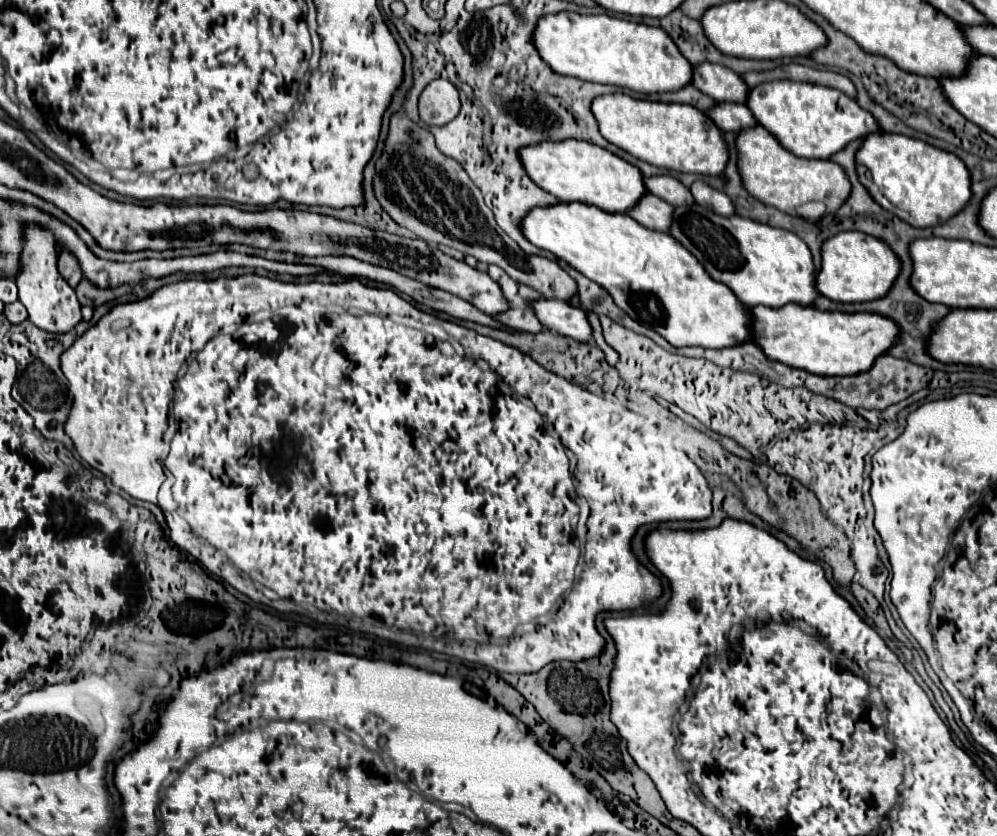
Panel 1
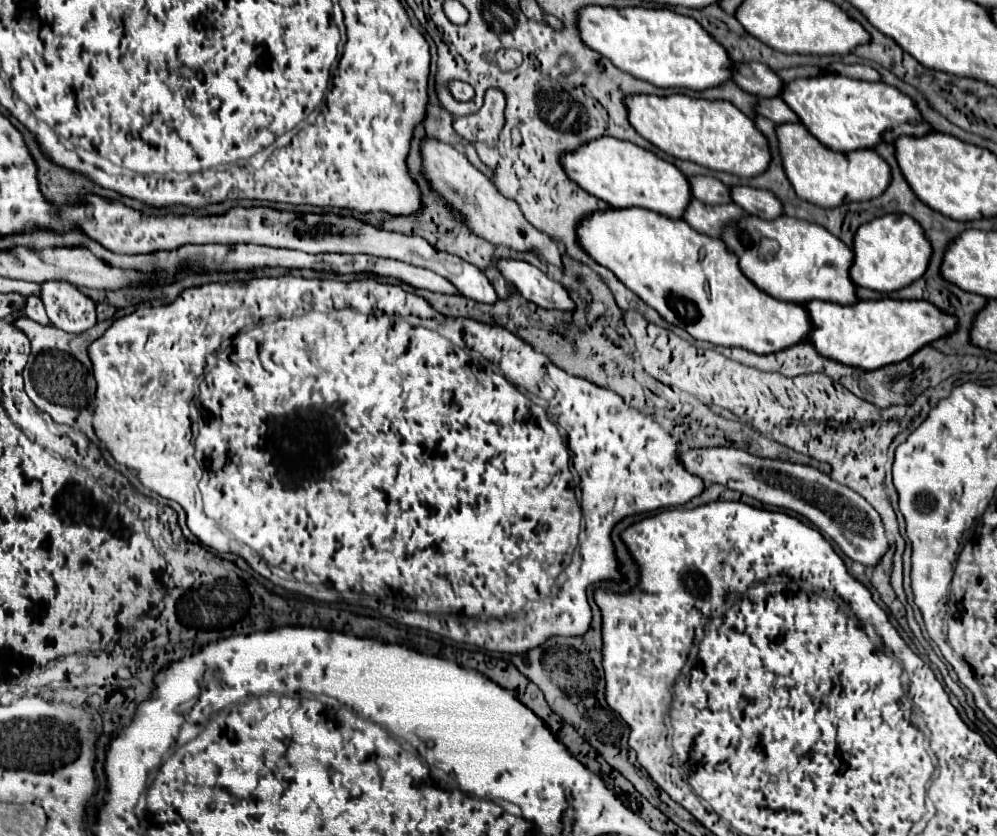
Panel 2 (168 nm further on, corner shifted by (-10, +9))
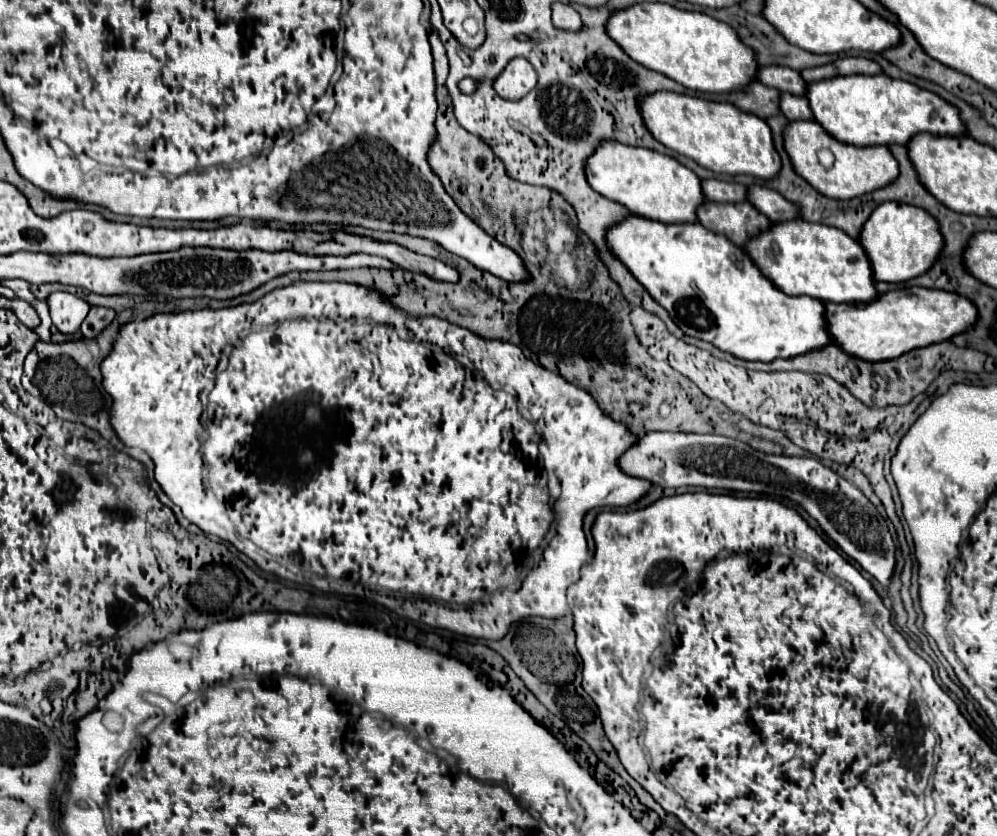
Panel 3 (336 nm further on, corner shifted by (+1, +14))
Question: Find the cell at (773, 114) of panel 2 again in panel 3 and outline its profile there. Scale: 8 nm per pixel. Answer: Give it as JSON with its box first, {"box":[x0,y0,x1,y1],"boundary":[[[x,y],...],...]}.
{"box":[781,93,813,121],"boundary":[[[783,93],[781,95],[781,111],[789,121],[797,121],[797,119],[813,119],[813,111],[809,107],[809,99],[805,97],[797,97],[791,93]]]}

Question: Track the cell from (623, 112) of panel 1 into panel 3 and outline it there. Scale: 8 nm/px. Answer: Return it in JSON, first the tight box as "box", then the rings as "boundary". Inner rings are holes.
{"box":[641,91,781,181],"boundary":[[[661,91],[641,99],[641,115],[659,143],[697,161],[713,173],[749,173],[751,177],[767,181],[781,171],[781,157],[775,151],[769,125],[761,117],[739,111],[731,103],[715,103],[693,95]],[[739,169],[759,169],[759,175],[755,175],[755,171]]]}

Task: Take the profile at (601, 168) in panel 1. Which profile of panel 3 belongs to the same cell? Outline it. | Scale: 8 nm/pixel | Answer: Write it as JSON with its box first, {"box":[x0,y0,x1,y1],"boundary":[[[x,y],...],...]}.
{"box":[587,141,705,223],"boundary":[[[615,141],[599,145],[587,159],[587,181],[597,193],[625,205],[633,215],[661,223],[697,223],[697,209],[705,203],[701,179],[677,159]]]}

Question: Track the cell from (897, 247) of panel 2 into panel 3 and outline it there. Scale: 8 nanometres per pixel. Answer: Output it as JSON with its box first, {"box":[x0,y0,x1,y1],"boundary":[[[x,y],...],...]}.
{"box":[861,203,945,283],"boundary":[[[883,203],[863,225],[861,243],[871,259],[875,279],[899,283],[929,271],[939,259],[945,239],[939,231],[937,219],[933,219],[933,215],[929,215],[925,209],[907,203]]]}

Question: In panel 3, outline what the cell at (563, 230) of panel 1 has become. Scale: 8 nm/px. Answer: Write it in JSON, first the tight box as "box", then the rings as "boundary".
{"box":[607,217,833,363],"boundary":[[[629,217],[609,229],[607,233],[609,249],[625,263],[625,267],[645,285],[645,289],[659,301],[679,329],[701,341],[713,343],[717,349],[731,353],[735,357],[747,361],[765,361],[771,363],[775,359],[791,359],[811,351],[819,351],[833,343],[833,337],[827,329],[825,305],[813,297],[791,297],[779,291],[753,263],[753,259],[731,243],[725,235],[713,233],[701,223],[685,223],[685,225],[665,225],[659,221],[651,221],[645,217]]]}

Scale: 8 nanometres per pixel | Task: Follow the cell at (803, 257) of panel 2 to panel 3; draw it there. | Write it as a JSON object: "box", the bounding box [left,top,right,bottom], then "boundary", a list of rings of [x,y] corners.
{"box":[745,221,877,303],"boundary":[[[801,221],[775,223],[769,231],[753,237],[745,251],[757,267],[789,295],[817,297],[829,303],[863,303],[877,297],[875,277],[861,243],[837,227]]]}

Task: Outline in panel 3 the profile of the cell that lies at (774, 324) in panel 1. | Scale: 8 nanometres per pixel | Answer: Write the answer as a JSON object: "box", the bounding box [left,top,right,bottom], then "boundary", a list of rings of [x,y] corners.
{"box":[825,287,979,361],"boundary":[[[925,287],[895,289],[871,303],[825,303],[825,307],[829,309],[829,329],[833,329],[835,343],[849,355],[867,361],[897,359],[917,347],[949,341],[951,337],[965,333],[965,329],[969,331],[979,317],[971,299],[959,293]]]}

